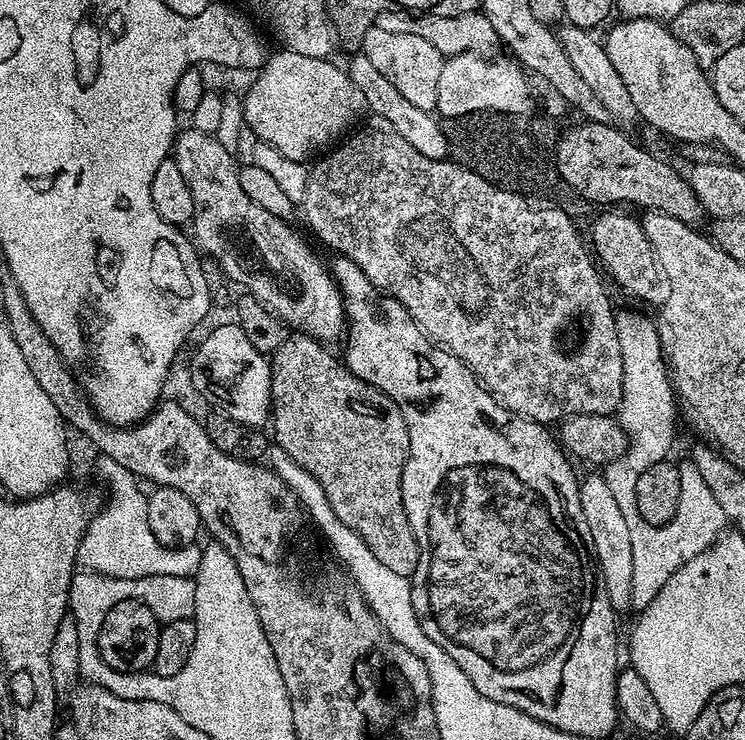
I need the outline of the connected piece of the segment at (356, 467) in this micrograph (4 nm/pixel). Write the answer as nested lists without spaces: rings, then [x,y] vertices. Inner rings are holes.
[[[293,331],[291,334],[285,335],[282,346],[278,346],[278,350],[270,353],[270,363],[272,365],[270,429],[272,428],[273,433],[271,432],[271,435],[274,437],[275,447],[277,444],[293,460],[293,465],[296,468],[306,470],[306,474],[314,474],[314,478],[318,478],[318,482],[326,494],[326,502],[330,502],[330,510],[334,510],[334,514],[338,514],[338,518],[342,518],[342,522],[346,522],[346,526],[350,526],[350,530],[354,530],[359,534],[362,542],[366,542],[366,546],[370,546],[374,558],[378,558],[378,562],[382,562],[382,566],[388,567],[389,570],[396,568],[397,574],[411,578],[418,566],[420,551],[418,550],[418,542],[412,544],[414,530],[406,518],[406,510],[402,502],[402,474],[404,473],[404,461],[408,459],[408,447],[410,446],[410,434],[406,430],[406,418],[402,418],[402,410],[385,392],[379,392],[373,384],[368,384],[362,378],[358,378],[354,372],[350,371],[349,368],[345,368],[337,357],[335,360],[324,348],[327,347],[321,341],[309,336],[308,333]]]

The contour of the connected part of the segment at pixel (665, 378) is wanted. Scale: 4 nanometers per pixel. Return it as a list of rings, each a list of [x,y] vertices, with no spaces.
[[[620,312],[615,313],[616,333],[618,334],[618,350],[622,350],[622,398],[618,409],[618,419],[622,430],[628,435],[628,449],[614,462],[610,462],[603,469],[602,475],[606,486],[618,498],[618,506],[626,517],[626,526],[630,526],[630,547],[634,550],[634,580],[632,582],[632,608],[642,610],[666,586],[666,582],[686,563],[690,558],[702,554],[712,547],[720,539],[726,528],[724,511],[718,506],[718,498],[706,486],[706,481],[698,470],[689,467],[686,474],[680,477],[680,489],[678,490],[678,510],[674,518],[668,524],[648,524],[638,514],[636,505],[636,487],[638,478],[642,478],[642,470],[646,470],[651,464],[663,460],[669,455],[672,443],[676,440],[676,408],[678,409],[678,397],[674,391],[672,377],[666,367],[664,348],[660,344],[660,330],[655,319],[652,320],[644,312]]]

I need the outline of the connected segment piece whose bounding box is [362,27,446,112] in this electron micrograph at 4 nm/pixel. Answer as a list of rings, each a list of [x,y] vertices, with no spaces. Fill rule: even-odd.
[[[373,27],[366,30],[364,35],[362,55],[370,58],[374,70],[379,70],[413,106],[418,106],[418,110],[432,112],[435,109],[438,102],[438,77],[442,74],[446,58],[434,50],[426,38],[418,38],[418,34],[389,34],[387,30]]]

